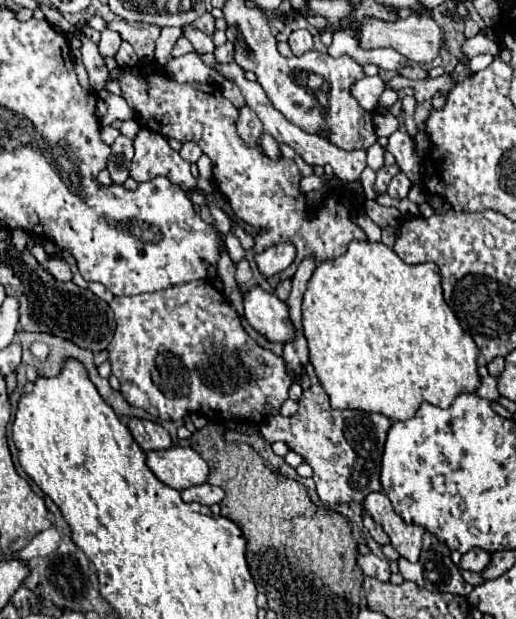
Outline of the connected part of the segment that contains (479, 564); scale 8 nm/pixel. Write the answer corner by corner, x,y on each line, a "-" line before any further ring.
471,549
463,555
461,559
461,569
467,569
467,571
473,571
473,573
483,573
483,569
489,565
491,557
481,551
481,549

